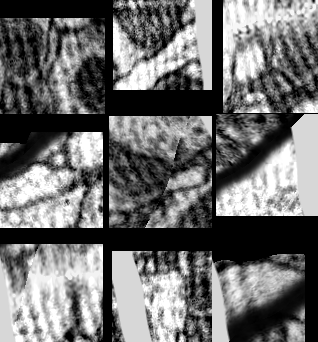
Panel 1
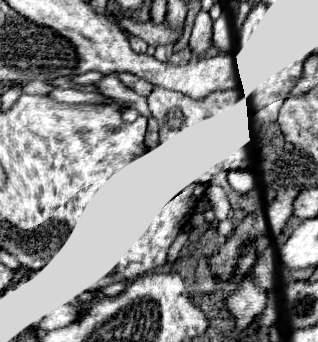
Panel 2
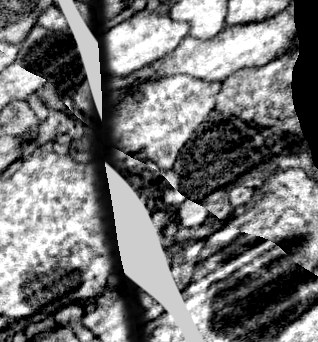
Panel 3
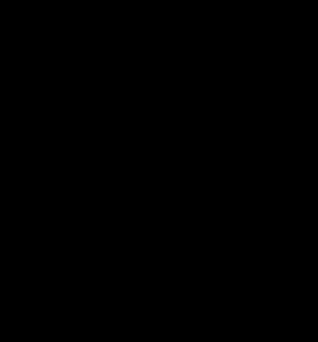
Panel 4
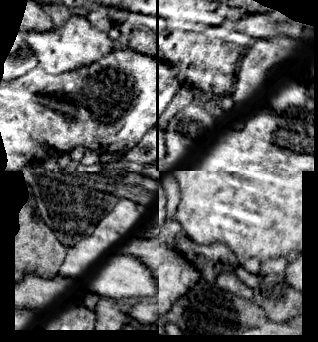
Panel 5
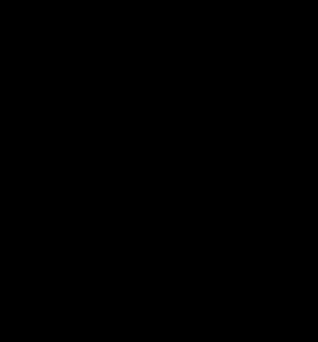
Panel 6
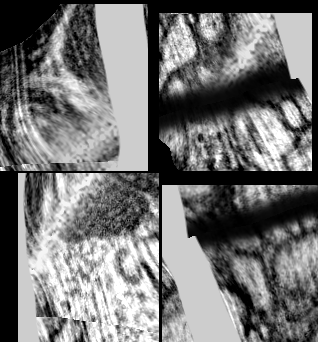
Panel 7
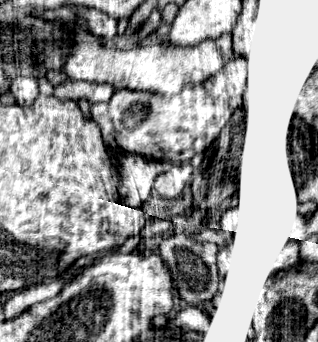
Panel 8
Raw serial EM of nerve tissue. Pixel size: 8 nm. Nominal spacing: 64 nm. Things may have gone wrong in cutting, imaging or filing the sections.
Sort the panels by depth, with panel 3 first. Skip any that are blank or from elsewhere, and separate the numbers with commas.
3, 5, 1, 8, 2, 7

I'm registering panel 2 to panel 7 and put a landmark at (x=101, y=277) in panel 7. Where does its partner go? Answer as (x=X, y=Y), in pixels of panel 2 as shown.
(x=36, y=191)

